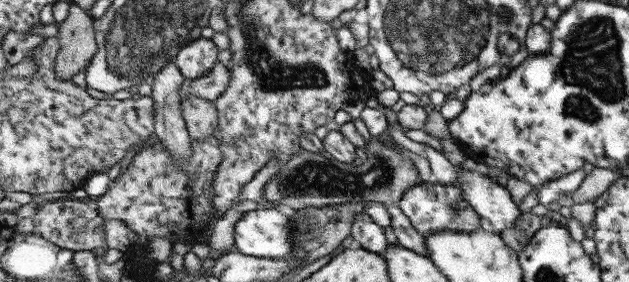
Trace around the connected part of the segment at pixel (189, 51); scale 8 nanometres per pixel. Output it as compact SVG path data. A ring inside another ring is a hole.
M200 37L184 46L174 61L186 79L197 79L215 67L220 51L211 38Z

